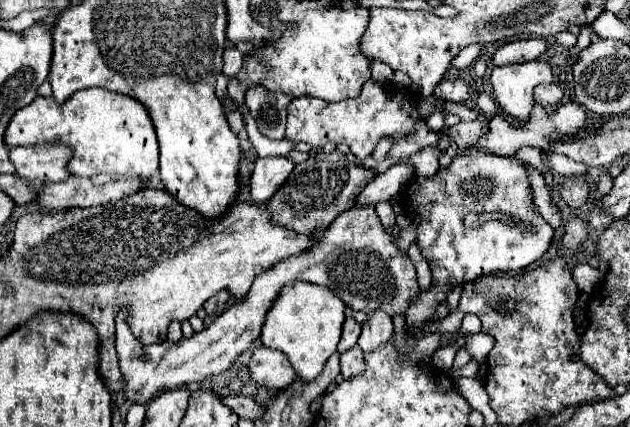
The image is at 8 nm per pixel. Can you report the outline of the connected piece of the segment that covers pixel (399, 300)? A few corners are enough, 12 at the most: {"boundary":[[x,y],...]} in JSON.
{"boundary":[[375,206],[341,212],[309,254],[257,276],[205,330],[143,346],[115,316],[126,399],[227,372],[293,280],[405,316],[413,262]]}

